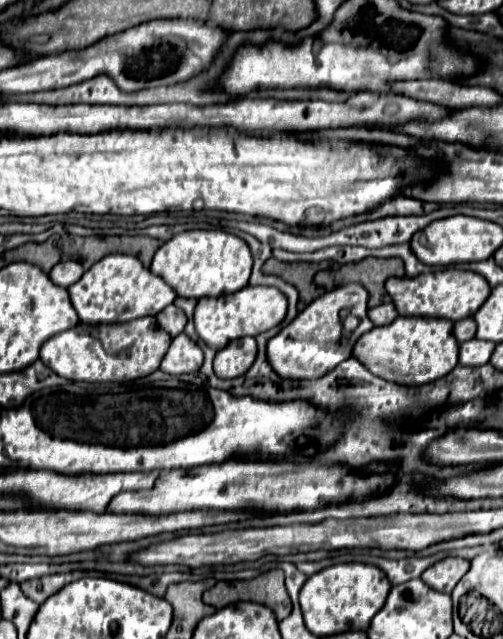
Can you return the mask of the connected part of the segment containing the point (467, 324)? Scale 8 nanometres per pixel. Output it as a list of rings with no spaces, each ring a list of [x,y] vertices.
[[[461,319],[459,323],[455,323],[453,333],[459,343],[473,339],[475,337],[475,319]]]

